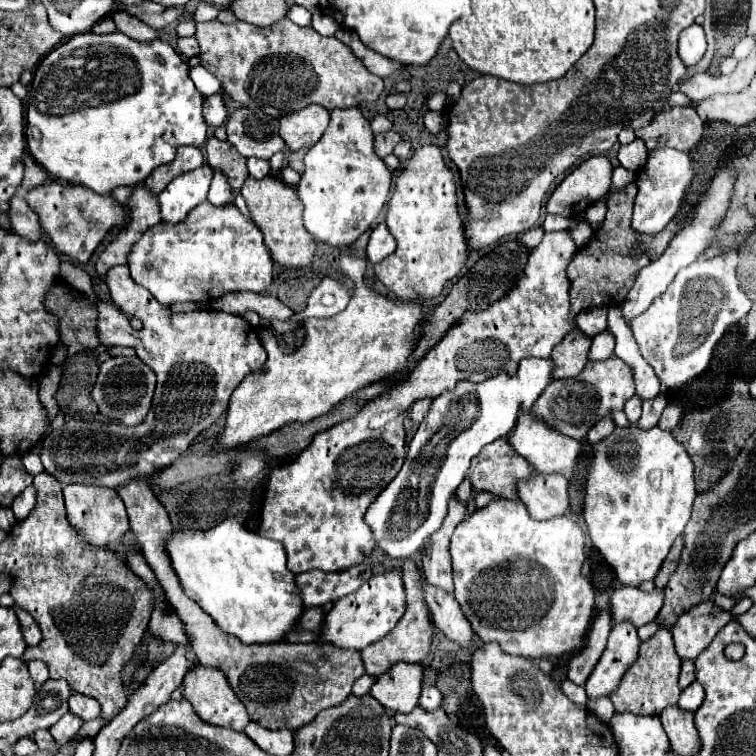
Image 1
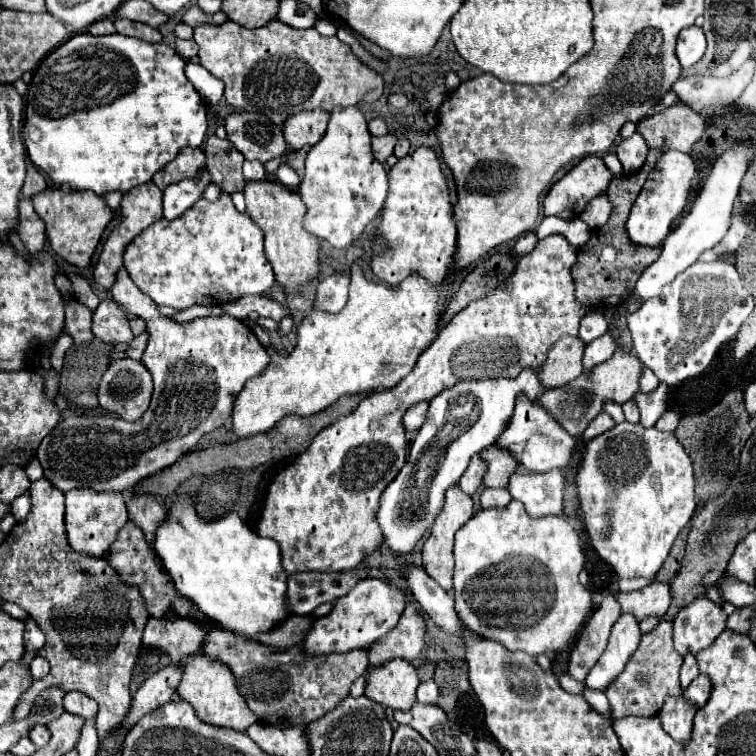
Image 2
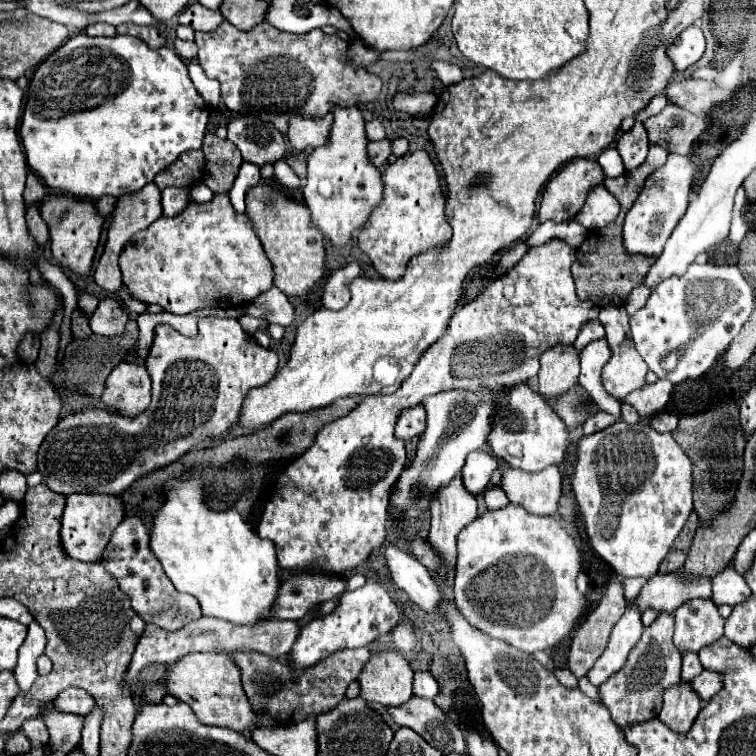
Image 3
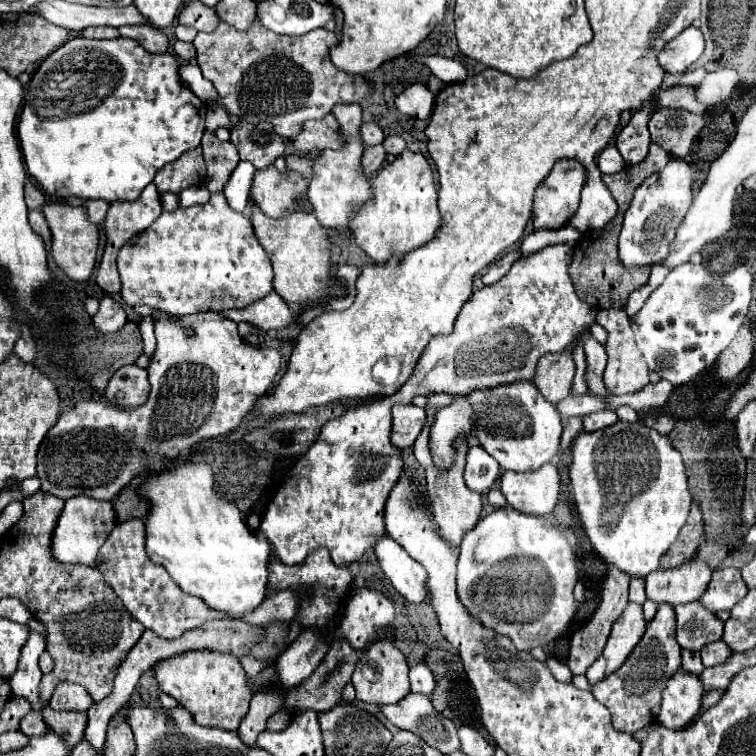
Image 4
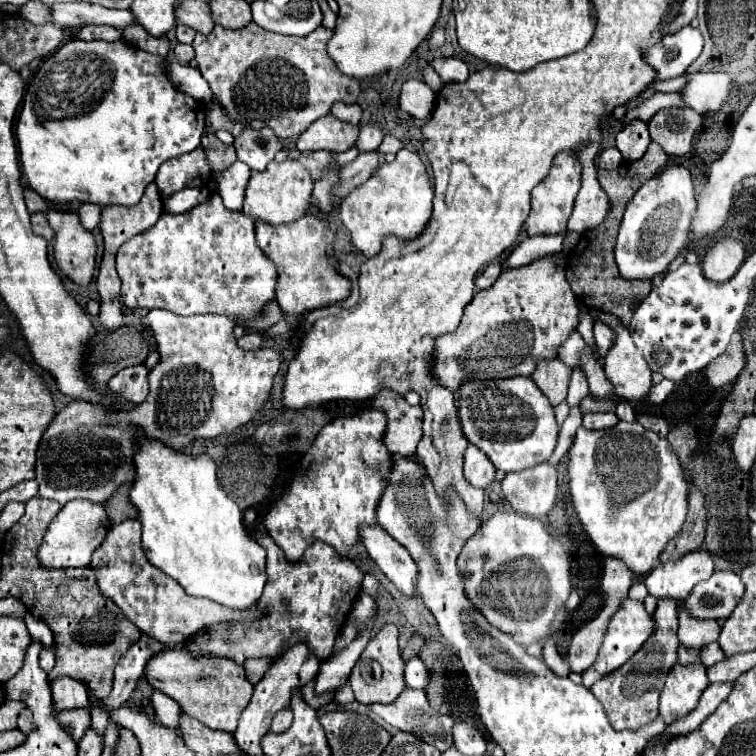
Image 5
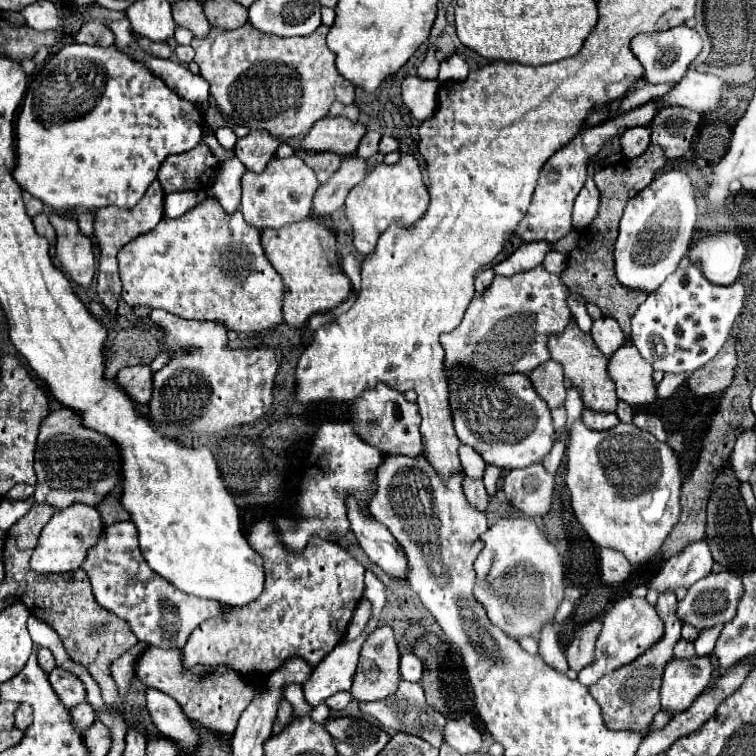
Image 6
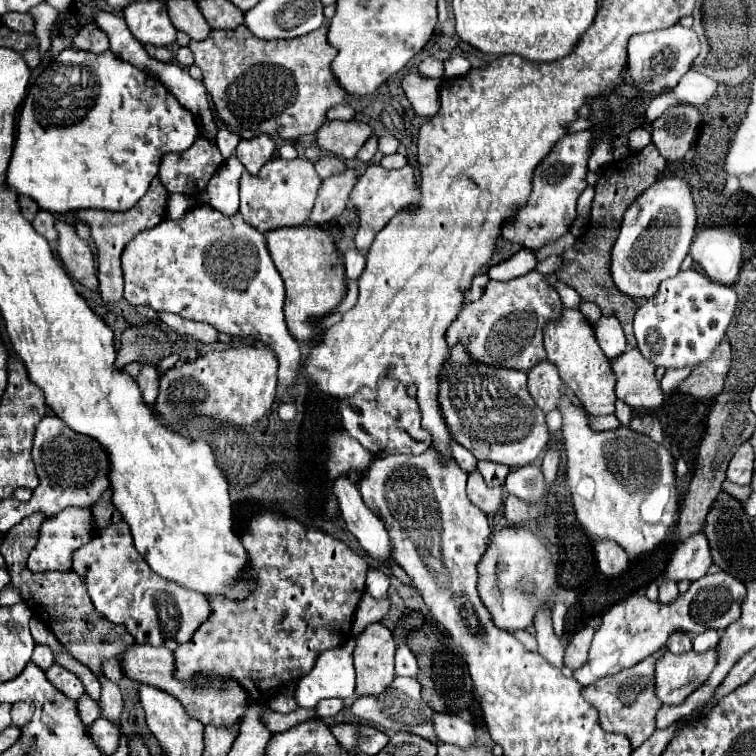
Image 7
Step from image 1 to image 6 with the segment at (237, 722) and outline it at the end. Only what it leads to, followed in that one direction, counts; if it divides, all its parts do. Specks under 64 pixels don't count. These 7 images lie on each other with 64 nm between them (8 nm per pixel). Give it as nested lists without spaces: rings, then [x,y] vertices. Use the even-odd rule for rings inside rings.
[[[152,648],[144,658],[140,658],[140,670],[136,670],[136,676],[148,686],[156,688],[168,696],[172,696],[184,710],[184,714],[190,720],[200,722],[204,728],[210,728],[214,732],[232,734],[236,730],[238,718],[244,712],[244,708],[254,698],[254,684],[240,676],[230,666],[184,666],[184,658],[178,648]]]

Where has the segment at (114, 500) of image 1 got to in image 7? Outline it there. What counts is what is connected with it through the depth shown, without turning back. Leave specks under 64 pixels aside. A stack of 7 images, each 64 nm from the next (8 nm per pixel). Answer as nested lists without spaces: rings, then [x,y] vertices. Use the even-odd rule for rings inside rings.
[[[70,506],[66,510],[62,510],[60,514],[48,518],[42,528],[40,528],[40,538],[36,548],[32,550],[30,558],[28,558],[28,568],[32,572],[46,572],[46,570],[58,570],[58,572],[68,572],[72,570],[72,558],[74,552],[88,544],[96,534],[96,526],[94,526],[94,516],[90,508],[78,508],[78,506]]]

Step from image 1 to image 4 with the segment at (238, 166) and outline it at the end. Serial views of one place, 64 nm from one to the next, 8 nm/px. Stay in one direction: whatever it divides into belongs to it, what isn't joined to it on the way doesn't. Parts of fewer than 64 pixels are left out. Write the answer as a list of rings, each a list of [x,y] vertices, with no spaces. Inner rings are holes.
[[[204,132],[202,150],[204,150],[206,168],[208,168],[206,188],[210,192],[222,192],[232,176],[232,170],[240,162],[238,150],[232,142],[218,140],[214,132]]]

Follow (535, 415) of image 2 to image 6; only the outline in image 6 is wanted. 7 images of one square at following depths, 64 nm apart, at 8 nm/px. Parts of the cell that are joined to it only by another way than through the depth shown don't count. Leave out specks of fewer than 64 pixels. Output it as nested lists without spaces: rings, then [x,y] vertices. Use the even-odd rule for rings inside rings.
[[[458,368],[448,378],[450,384],[450,402],[452,402],[452,416],[456,434],[462,440],[462,444],[472,446],[476,452],[482,454],[482,458],[488,464],[494,464],[502,468],[504,472],[526,468],[530,464],[542,462],[554,444],[554,426],[548,404],[538,396],[538,392],[532,388],[532,382],[524,374],[480,374],[470,372],[464,368]]]

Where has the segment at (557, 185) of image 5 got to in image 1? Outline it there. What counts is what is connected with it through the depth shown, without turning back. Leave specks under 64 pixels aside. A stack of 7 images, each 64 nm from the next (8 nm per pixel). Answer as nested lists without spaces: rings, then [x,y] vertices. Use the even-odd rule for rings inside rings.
[[[595,155],[574,168],[548,200],[550,214],[576,218],[610,188],[613,167],[606,156]]]

